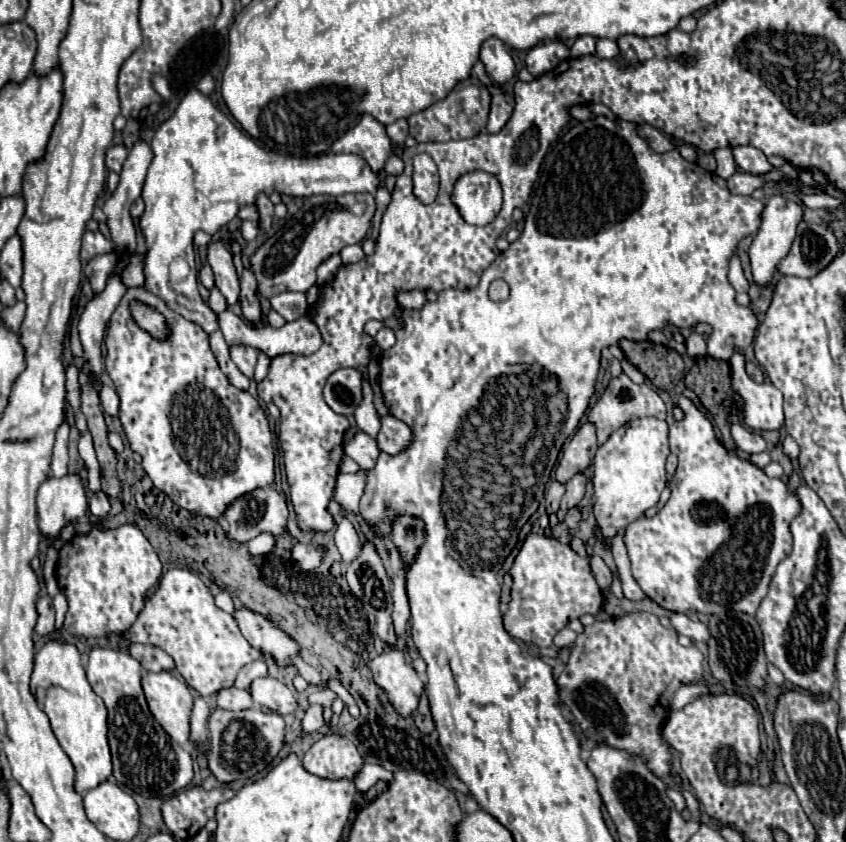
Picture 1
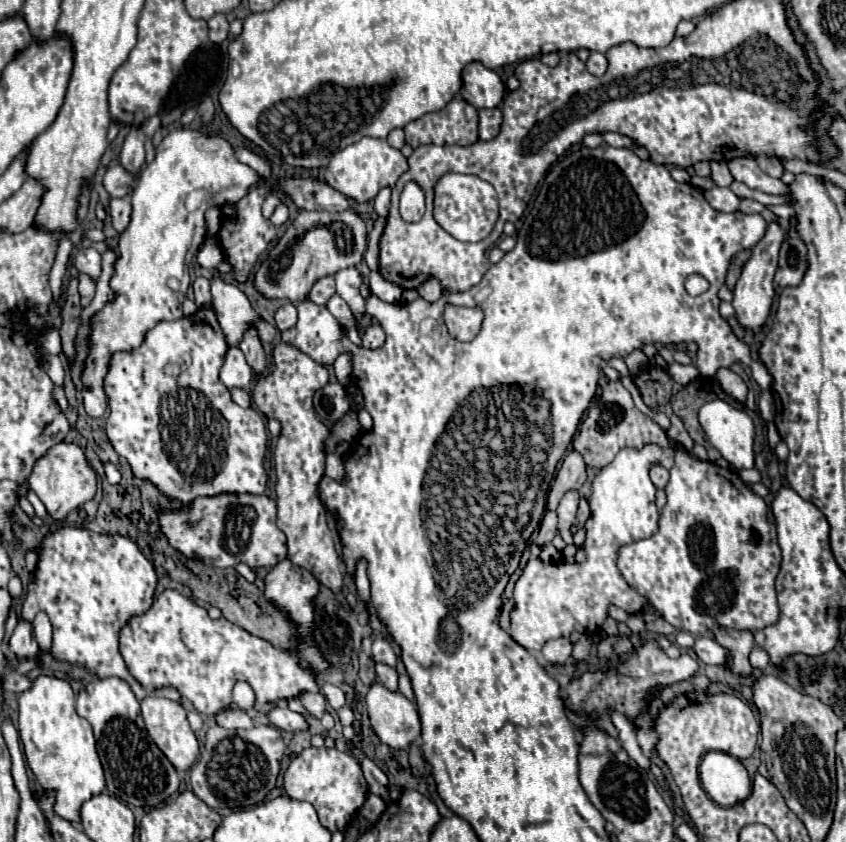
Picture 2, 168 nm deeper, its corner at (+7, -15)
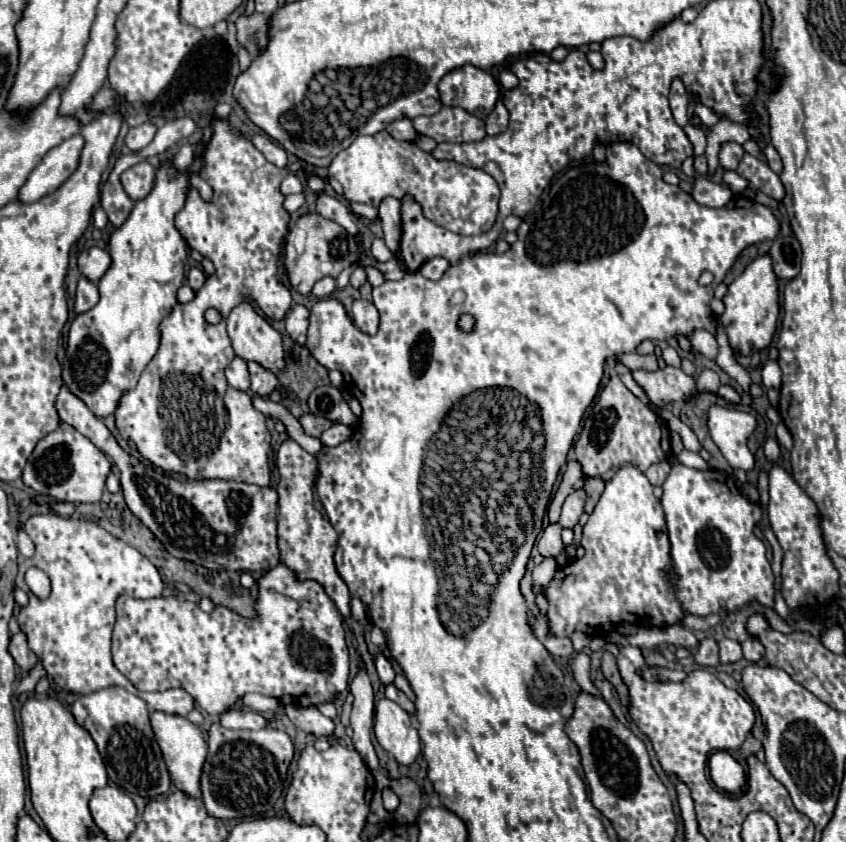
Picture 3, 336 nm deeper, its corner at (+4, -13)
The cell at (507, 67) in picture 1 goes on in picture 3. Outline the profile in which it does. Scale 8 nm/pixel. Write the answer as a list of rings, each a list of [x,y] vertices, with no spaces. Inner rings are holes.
[[[475,65],[453,69],[439,81],[443,105],[463,107],[479,119],[485,119],[499,99],[499,83],[495,77]]]

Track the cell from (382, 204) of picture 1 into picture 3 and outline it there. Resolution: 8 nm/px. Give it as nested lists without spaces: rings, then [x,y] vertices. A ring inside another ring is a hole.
[[[375,239],[375,241],[373,241],[373,245],[371,245],[371,255],[373,255],[373,259],[379,261],[379,263],[385,263],[385,261],[389,261],[389,259],[393,257],[393,253],[389,251],[389,247],[385,245],[383,239]]]

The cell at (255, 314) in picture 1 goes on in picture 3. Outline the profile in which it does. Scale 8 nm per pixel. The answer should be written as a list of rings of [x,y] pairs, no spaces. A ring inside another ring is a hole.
[[[249,361],[249,373],[251,373],[251,391],[255,395],[269,395],[273,389],[279,389],[281,383],[277,381],[273,371],[267,371],[255,361]]]

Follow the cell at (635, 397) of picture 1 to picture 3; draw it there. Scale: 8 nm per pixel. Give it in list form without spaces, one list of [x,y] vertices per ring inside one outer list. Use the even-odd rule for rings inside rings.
[[[611,375],[611,381],[599,393],[599,399],[583,423],[579,441],[575,443],[575,457],[587,477],[601,477],[627,463],[635,463],[641,471],[647,471],[653,463],[661,463],[671,457],[669,431],[659,415],[643,405],[617,375]]]

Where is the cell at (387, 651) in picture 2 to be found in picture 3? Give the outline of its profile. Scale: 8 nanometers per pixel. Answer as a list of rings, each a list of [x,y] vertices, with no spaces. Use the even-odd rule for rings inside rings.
[[[377,653],[377,657],[375,657],[375,667],[377,667],[379,679],[381,679],[385,685],[387,685],[387,683],[393,683],[393,679],[395,679],[395,671],[393,671],[391,661],[389,661],[383,653]]]

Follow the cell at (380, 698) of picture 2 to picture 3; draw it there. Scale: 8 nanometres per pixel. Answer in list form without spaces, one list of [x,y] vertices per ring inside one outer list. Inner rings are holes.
[[[387,697],[375,705],[375,735],[379,745],[401,765],[411,765],[421,753],[421,739],[411,715]]]

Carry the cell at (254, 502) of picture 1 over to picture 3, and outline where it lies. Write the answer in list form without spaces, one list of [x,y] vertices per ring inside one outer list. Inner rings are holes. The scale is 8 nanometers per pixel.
[[[67,385],[61,387],[55,407],[61,421],[75,427],[117,463],[127,507],[153,531],[173,557],[207,569],[235,569],[249,573],[267,571],[279,563],[275,487],[259,487],[225,479],[189,481],[169,477],[167,473],[127,455],[103,421],[95,417]]]

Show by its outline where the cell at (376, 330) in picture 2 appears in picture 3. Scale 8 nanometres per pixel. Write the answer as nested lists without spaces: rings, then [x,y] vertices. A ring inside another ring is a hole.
[[[359,299],[353,303],[353,323],[367,335],[375,335],[379,331],[379,313],[371,301]]]

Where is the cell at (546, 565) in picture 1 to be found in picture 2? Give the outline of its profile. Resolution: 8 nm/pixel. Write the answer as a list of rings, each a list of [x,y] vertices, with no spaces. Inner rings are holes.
[[[646,445],[642,451],[638,449],[622,449],[614,461],[610,465],[606,465],[594,479],[592,483],[592,495],[590,495],[590,519],[586,521],[586,541],[582,545],[582,549],[586,551],[586,561],[583,563],[558,563],[558,565],[546,565],[542,563],[538,557],[530,557],[528,565],[522,571],[522,577],[518,579],[516,587],[514,587],[514,601],[516,607],[512,611],[512,627],[510,627],[510,635],[516,643],[520,643],[522,647],[526,647],[528,651],[540,651],[542,645],[548,639],[558,639],[558,637],[570,637],[572,631],[584,633],[584,635],[594,635],[596,631],[600,631],[602,623],[608,617],[608,607],[616,605],[620,609],[624,609],[628,615],[634,615],[638,611],[642,611],[644,607],[648,607],[646,599],[642,599],[642,595],[638,595],[638,591],[634,591],[622,577],[622,573],[618,571],[616,559],[618,559],[618,547],[630,545],[638,539],[648,539],[650,535],[654,535],[658,531],[658,509],[654,505],[654,493],[656,487],[650,481],[650,467],[652,465],[670,466],[674,465],[674,449],[662,449],[658,445]]]

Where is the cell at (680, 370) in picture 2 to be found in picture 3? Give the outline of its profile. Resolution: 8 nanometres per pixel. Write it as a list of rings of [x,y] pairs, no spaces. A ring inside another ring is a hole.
[[[665,367],[659,371],[633,371],[633,379],[645,389],[647,397],[657,405],[683,401],[695,391],[695,379],[679,367]]]

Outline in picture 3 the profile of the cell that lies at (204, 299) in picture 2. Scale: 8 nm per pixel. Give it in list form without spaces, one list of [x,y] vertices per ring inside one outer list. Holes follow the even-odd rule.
[[[191,269],[189,271],[189,275],[187,275],[187,279],[189,279],[189,287],[193,289],[193,291],[199,291],[201,287],[203,287],[203,283],[207,281],[207,277],[205,277],[205,273],[201,271],[201,269]]]

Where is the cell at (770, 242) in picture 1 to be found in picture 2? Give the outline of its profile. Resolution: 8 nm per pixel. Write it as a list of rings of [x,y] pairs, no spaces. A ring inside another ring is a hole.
[[[770,223],[766,229],[764,239],[754,245],[752,249],[752,257],[748,259],[748,263],[742,269],[742,275],[734,287],[734,299],[732,299],[732,307],[736,311],[736,319],[742,327],[752,329],[754,333],[758,333],[762,329],[762,325],[766,323],[768,315],[770,315],[770,307],[774,301],[774,273],[778,267],[778,249],[782,245],[782,229],[778,223]]]

